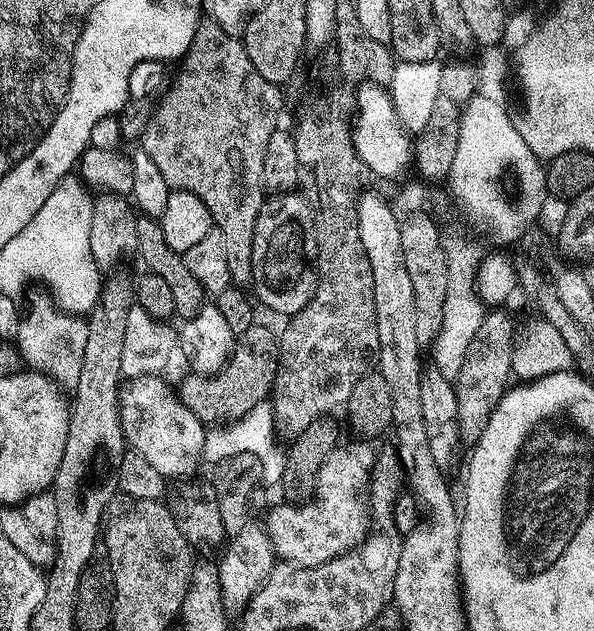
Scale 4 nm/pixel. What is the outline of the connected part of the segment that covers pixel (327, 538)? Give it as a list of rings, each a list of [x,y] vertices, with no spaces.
[[[341,445],[336,446],[326,457],[317,473],[315,489],[307,500],[282,503],[283,505],[275,505],[268,511],[265,528],[280,562],[289,561],[288,563],[299,567],[317,567],[342,552],[356,548],[368,534],[369,505],[364,493],[369,485],[369,471],[355,454],[343,448]]]

